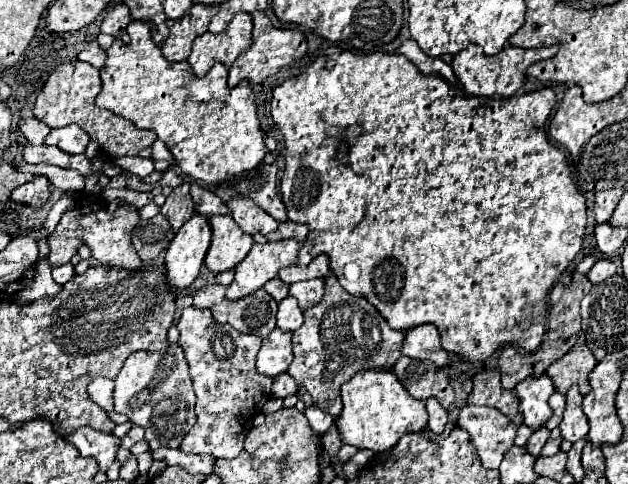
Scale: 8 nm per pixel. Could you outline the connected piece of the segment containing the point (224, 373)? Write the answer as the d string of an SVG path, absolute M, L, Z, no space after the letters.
M186 307L176 327L180 329L178 343L186 353L198 397L198 421L184 437L180 449L196 455L234 459L242 451L242 443L252 429L254 417L270 399L272 379L260 375L254 367L262 339L258 335L240 333L232 325L220 325L208 309L196 307Z

